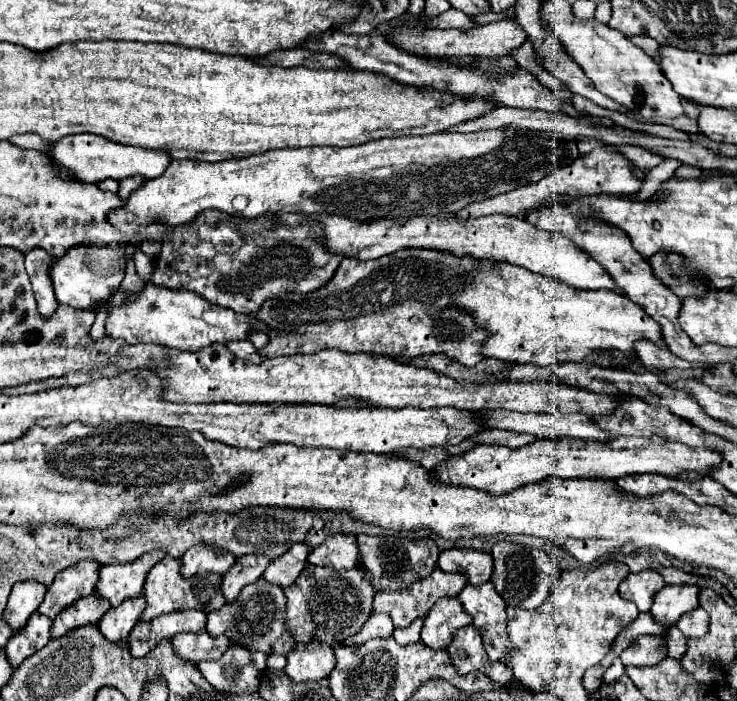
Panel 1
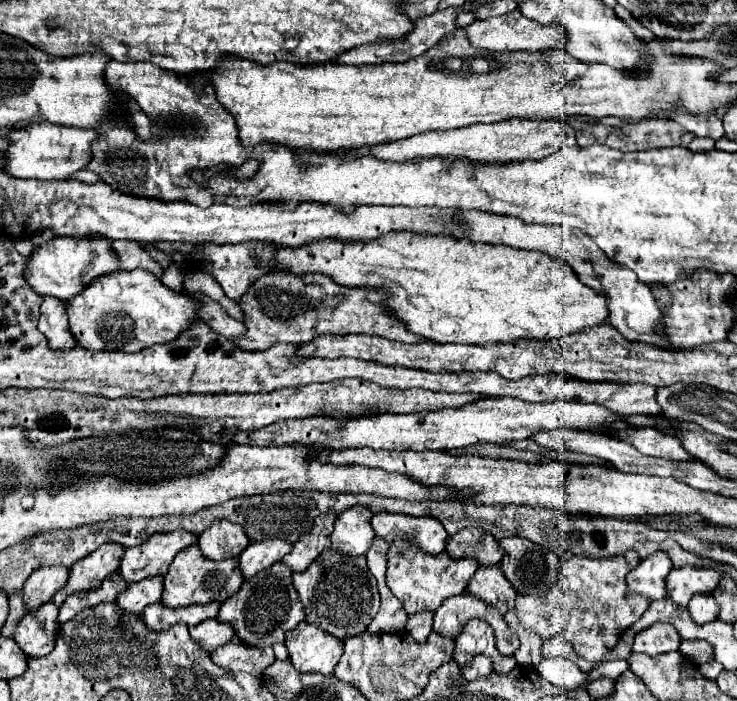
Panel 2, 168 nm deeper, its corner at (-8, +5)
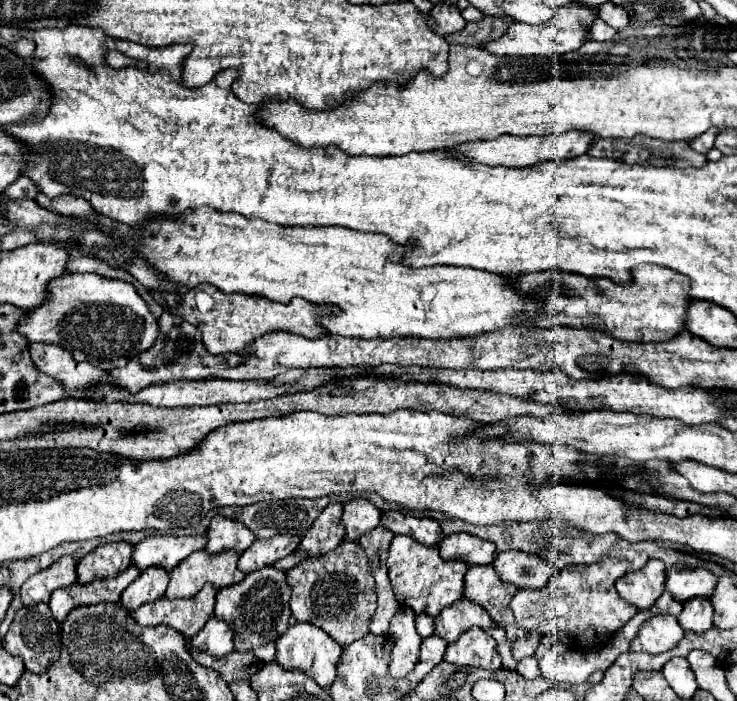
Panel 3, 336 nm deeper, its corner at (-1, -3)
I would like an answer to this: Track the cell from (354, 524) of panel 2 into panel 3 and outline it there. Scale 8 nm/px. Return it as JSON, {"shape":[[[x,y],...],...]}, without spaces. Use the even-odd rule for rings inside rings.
{"shape":[[[366,498],[346,502],[342,516],[342,522],[346,526],[346,538],[358,540],[358,536],[376,528],[380,524],[380,514],[382,512]]]}

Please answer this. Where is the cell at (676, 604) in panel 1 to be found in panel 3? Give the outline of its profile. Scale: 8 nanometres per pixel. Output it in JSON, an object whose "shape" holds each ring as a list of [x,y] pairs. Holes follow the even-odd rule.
{"shape":[[[670,568],[666,572],[666,590],[680,602],[696,596],[710,598],[714,588],[716,576],[706,568]]]}

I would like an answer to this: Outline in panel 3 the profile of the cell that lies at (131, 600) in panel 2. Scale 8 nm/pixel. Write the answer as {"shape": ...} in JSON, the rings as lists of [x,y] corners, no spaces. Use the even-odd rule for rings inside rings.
{"shape":[[[160,566],[156,568],[146,568],[140,578],[136,582],[132,582],[124,594],[122,594],[122,600],[120,604],[126,608],[126,610],[136,610],[140,608],[142,604],[148,604],[148,602],[154,602],[158,598],[164,596],[166,592],[166,586],[168,586],[168,572]]]}

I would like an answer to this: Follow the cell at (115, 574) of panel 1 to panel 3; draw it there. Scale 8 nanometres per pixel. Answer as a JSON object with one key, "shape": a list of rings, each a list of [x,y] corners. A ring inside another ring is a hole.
{"shape":[[[206,534],[192,536],[148,536],[140,544],[134,546],[132,562],[136,568],[146,570],[150,566],[162,566],[164,570],[172,570],[192,552],[198,552],[206,546]]]}

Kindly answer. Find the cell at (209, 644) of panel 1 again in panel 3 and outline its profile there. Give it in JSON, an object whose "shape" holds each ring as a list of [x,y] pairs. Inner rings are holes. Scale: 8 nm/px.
{"shape":[[[208,618],[206,626],[192,638],[192,644],[212,656],[224,656],[234,650],[234,632],[224,620]]]}

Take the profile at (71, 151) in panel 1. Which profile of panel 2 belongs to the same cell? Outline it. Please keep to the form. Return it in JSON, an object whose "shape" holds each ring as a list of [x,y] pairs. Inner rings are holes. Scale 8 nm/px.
{"shape":[[[31,124],[19,132],[11,132],[11,146],[5,150],[5,168],[15,178],[35,180],[69,180],[75,172],[85,170],[91,162],[91,144],[97,140],[95,130],[79,130],[57,124]]]}

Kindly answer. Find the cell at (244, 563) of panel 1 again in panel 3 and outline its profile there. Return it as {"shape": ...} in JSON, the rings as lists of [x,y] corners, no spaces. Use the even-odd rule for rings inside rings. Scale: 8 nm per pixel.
{"shape":[[[278,534],[266,540],[256,540],[246,552],[240,554],[238,568],[242,572],[254,572],[266,566],[272,566],[276,560],[292,554],[300,544],[300,536],[290,534]]]}

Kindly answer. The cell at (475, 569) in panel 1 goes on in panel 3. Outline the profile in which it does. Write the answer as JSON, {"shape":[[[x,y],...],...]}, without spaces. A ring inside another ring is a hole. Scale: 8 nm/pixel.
{"shape":[[[450,534],[440,542],[440,556],[444,560],[460,560],[468,566],[492,564],[496,546],[472,534]]]}

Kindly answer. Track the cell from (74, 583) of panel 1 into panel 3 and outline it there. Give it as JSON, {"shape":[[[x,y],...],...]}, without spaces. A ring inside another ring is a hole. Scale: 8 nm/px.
{"shape":[[[114,542],[94,548],[78,562],[78,584],[116,576],[132,564],[132,550],[134,546],[128,542]]]}

